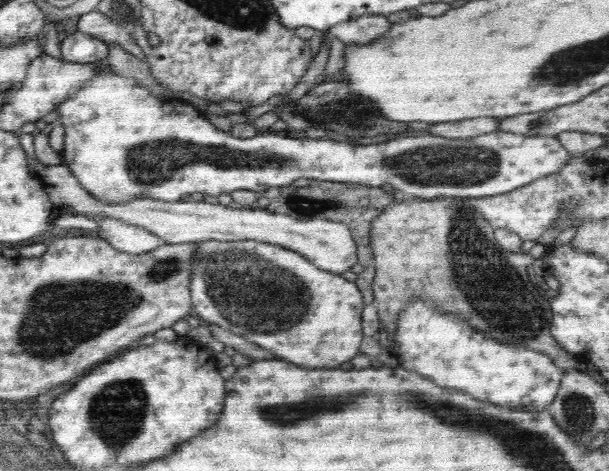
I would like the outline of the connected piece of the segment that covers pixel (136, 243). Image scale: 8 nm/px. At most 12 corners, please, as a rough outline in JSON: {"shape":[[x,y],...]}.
{"shape":[[101,216],[99,237],[121,252],[143,254],[166,243],[140,226]]}

